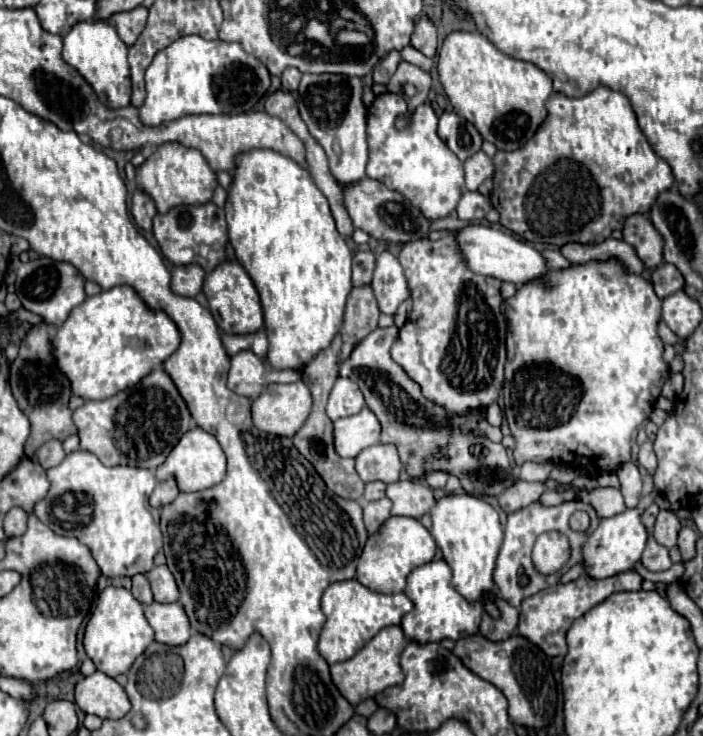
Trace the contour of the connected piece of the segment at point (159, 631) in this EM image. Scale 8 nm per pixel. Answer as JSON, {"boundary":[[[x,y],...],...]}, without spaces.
{"boundary":[[[152,602],[150,606],[144,606],[144,614],[148,624],[156,632],[156,640],[162,644],[178,646],[188,642],[190,638],[190,622],[182,608],[182,604],[160,604]]]}

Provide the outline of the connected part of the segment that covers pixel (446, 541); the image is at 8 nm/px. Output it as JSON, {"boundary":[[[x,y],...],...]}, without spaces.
{"boundary":[[[446,494],[430,508],[432,536],[438,548],[444,552],[444,560],[452,568],[452,586],[464,594],[470,602],[480,598],[484,602],[484,590],[496,592],[492,586],[492,570],[496,554],[502,546],[502,526],[498,512],[482,498],[472,494]]]}

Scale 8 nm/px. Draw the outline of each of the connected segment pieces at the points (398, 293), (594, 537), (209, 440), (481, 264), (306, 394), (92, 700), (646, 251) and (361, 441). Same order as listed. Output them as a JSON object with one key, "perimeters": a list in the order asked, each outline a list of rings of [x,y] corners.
{"perimeters":[[[[388,250],[376,258],[376,270],[372,288],[380,306],[380,312],[394,316],[398,306],[408,298],[408,282],[404,270],[394,254]]],[[[654,494],[642,496],[638,506],[632,510],[624,510],[622,514],[616,514],[612,518],[604,518],[600,520],[600,526],[590,534],[582,554],[584,554],[584,564],[586,564],[586,574],[592,578],[610,578],[612,574],[624,572],[624,570],[632,570],[636,562],[640,562],[640,556],[646,548],[646,540],[648,540],[648,530],[642,524],[640,516],[646,510],[646,502],[652,502]]],[[[200,426],[188,430],[180,442],[172,448],[172,452],[168,454],[166,462],[162,466],[158,466],[156,470],[156,478],[164,480],[174,476],[178,482],[178,488],[182,492],[196,492],[196,490],[206,490],[214,484],[218,484],[224,476],[226,476],[226,454],[222,450],[222,446],[218,444],[218,440],[208,434],[206,430],[202,430]]],[[[466,224],[464,228],[456,230],[456,244],[464,256],[466,266],[482,276],[492,276],[502,282],[512,282],[516,286],[522,286],[528,280],[534,280],[544,272],[548,272],[548,266],[538,250],[534,250],[522,240],[516,240],[512,234],[506,234],[492,226]]],[[[302,380],[292,384],[270,384],[252,402],[254,426],[262,432],[292,438],[312,408],[312,396]]],[[[100,670],[76,684],[76,706],[100,718],[122,718],[132,708],[124,688]]],[[[632,214],[624,220],[624,242],[628,242],[640,260],[646,264],[646,268],[656,268],[662,264],[662,248],[664,240],[660,232],[652,226],[650,218],[644,214]]],[[[368,406],[358,414],[334,422],[334,446],[344,458],[354,458],[360,450],[380,442],[380,422]]]]}

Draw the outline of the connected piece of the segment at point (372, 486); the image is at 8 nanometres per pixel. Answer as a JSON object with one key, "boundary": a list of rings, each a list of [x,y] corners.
{"boundary":[[[368,482],[366,488],[364,488],[364,500],[370,502],[370,500],[380,500],[386,496],[386,484],[384,482]]]}

